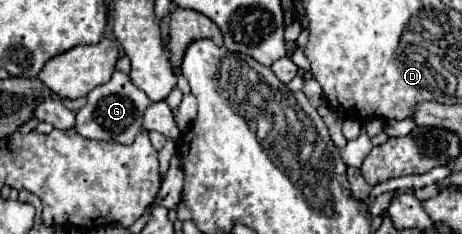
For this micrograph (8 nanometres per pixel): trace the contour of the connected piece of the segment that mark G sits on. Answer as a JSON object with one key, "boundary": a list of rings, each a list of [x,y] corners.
{"boundary":[[[115,71],[107,83],[95,87],[87,95],[87,105],[77,111],[75,131],[85,139],[107,139],[107,141],[129,145],[135,139],[135,135],[141,131],[147,103],[151,101],[147,101],[147,95],[129,81],[127,73]]]}

